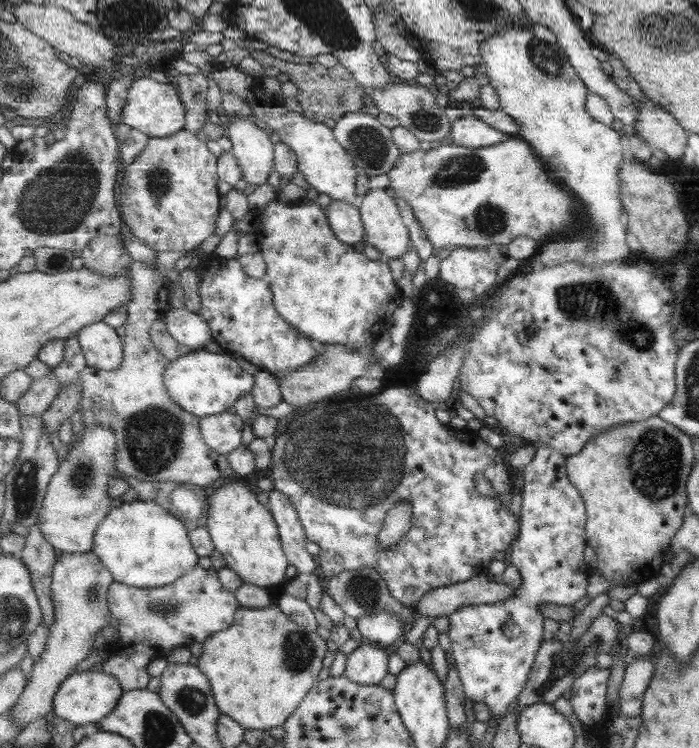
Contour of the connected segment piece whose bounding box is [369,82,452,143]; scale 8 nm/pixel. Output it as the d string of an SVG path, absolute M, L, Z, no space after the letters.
M409 82L391 83L389 87L379 87L369 91L370 98L379 112L386 112L399 119L403 128L411 131L421 142L446 142L452 132L452 123L445 110L437 105L435 96L427 87Z

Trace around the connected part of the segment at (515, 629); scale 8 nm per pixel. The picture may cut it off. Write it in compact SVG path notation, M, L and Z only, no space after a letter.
M540 442L540 444L535 444L537 451L533 457L533 460L523 468L523 489L522 489L522 507L520 511L520 530L518 539L515 539L514 544L512 545L511 559L510 564L515 565L522 576L522 585L515 589L515 596L510 599L504 600L505 602L497 602L497 604L485 604L479 605L466 605L462 608L459 608L455 613L451 614L449 618L449 631L448 636L451 640L452 654L455 659L455 665L458 667L460 672L461 680L464 684L464 689L466 695L474 703L485 703L491 709L491 718L499 718L497 722L502 722L502 719L508 715L511 711L515 702L518 700L519 695L525 690L528 676L533 670L536 658L537 658L537 648L541 648L542 644L545 641L544 636L544 623L546 622L546 617L543 616L539 607L548 603L561 604L563 606L571 606L575 602L579 602L587 594L587 576L589 576L589 568L585 564L585 558L583 558L583 552L587 548L587 511L586 511L586 502L583 501L583 496L581 491L577 489L574 482L571 482L570 474L568 473L568 460L569 458L563 453L555 450L553 447Z

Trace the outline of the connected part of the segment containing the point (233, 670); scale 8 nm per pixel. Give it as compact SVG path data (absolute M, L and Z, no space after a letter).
M276 605L263 609L240 607L235 622L226 630L211 635L202 643L198 667L208 676L216 705L222 714L230 716L246 729L271 730L283 726L299 704L318 683L323 670L323 658L329 652L327 642L315 630L299 626Z

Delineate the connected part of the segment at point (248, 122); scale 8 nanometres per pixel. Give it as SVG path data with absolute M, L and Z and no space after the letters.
M251 117L225 121L227 138L232 143L231 150L243 169L243 178L255 187L269 182L274 169L276 144L263 130L263 125Z

